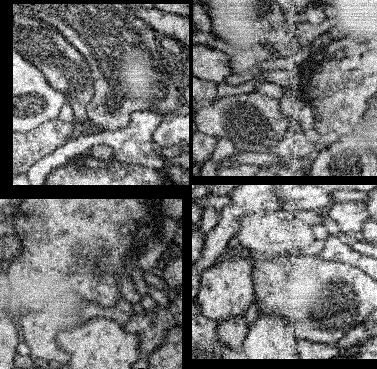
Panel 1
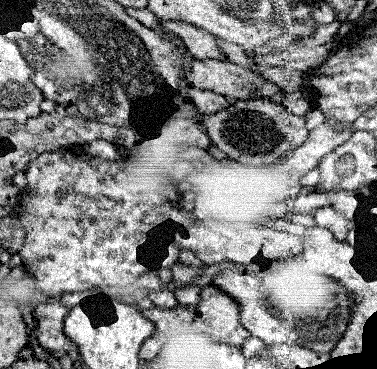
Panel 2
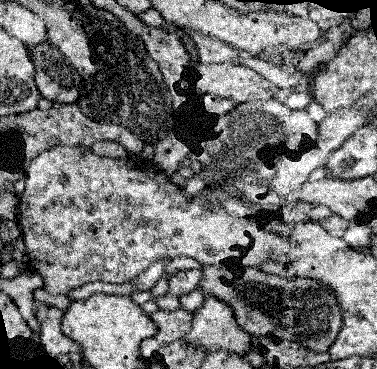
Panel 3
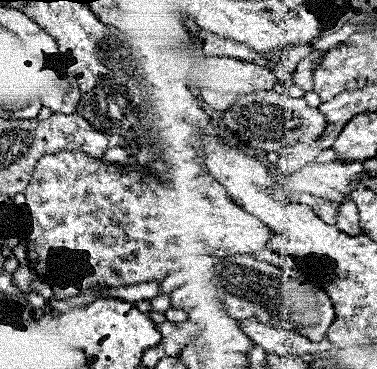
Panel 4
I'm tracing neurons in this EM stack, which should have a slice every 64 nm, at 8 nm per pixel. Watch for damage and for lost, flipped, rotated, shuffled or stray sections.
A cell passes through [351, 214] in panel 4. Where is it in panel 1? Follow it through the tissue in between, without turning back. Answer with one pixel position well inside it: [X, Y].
[375, 234]

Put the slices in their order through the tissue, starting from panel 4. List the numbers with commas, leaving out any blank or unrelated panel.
4, 3, 2, 1

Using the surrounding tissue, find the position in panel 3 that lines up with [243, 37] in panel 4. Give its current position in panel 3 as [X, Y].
[245, 47]

